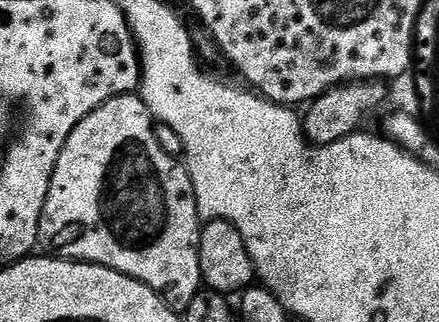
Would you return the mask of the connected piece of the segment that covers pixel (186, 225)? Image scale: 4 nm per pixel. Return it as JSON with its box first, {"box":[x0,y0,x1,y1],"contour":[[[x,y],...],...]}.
{"box":[45,95,203,281],"contour":[[[116,95],[111,97],[104,105],[97,107],[69,135],[65,147],[59,156],[59,162],[55,168],[55,174],[51,180],[51,190],[47,196],[47,208],[45,210],[46,228],[59,233],[55,241],[68,249],[72,258],[80,261],[90,261],[100,265],[110,265],[112,269],[119,269],[130,277],[137,277],[143,280],[145,277],[155,277],[155,281],[183,281],[187,277],[187,269],[195,269],[195,261],[199,258],[199,241],[203,237],[203,225],[199,221],[199,201],[195,198],[195,185],[191,182],[191,173],[163,146],[163,137],[157,129],[156,118],[147,121],[147,114],[153,109],[142,96],[139,95]]]}

